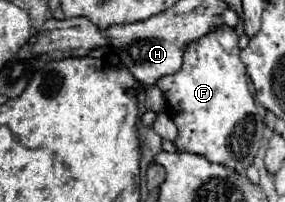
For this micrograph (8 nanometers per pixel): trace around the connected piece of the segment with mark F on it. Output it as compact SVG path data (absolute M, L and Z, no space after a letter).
M217 27L217 31L209 31L197 43L189 43L183 53L183 67L173 75L165 75L155 85L165 91L167 113L179 131L173 141L177 151L195 153L209 163L245 173L257 155L265 123L247 87L247 71L239 53L235 27Z

